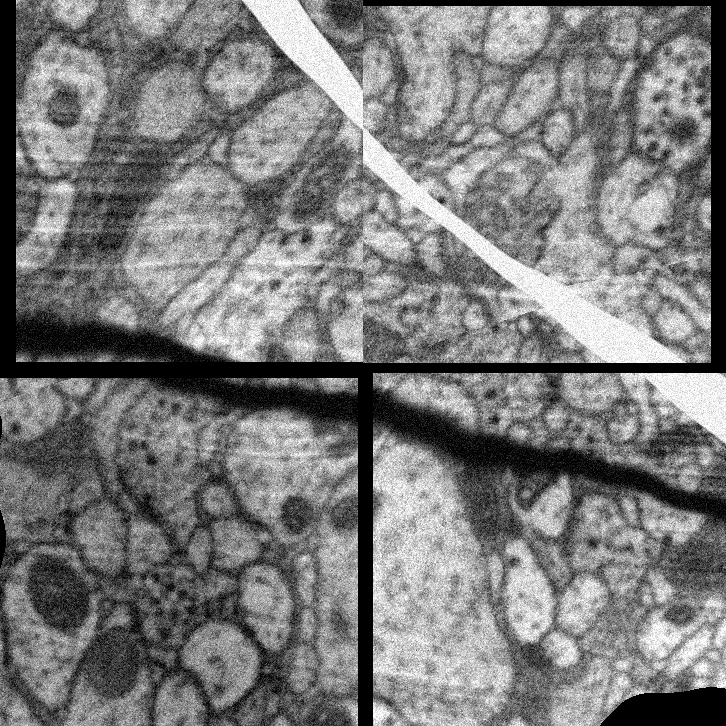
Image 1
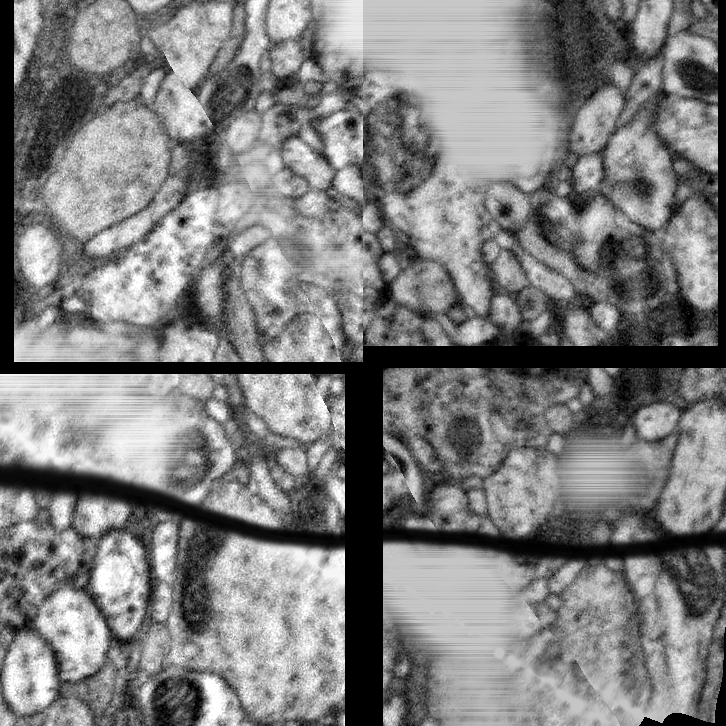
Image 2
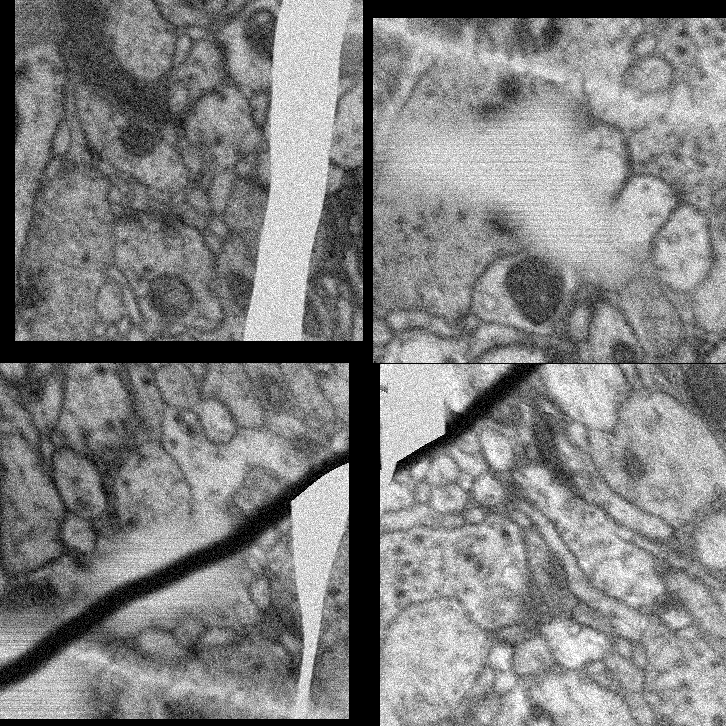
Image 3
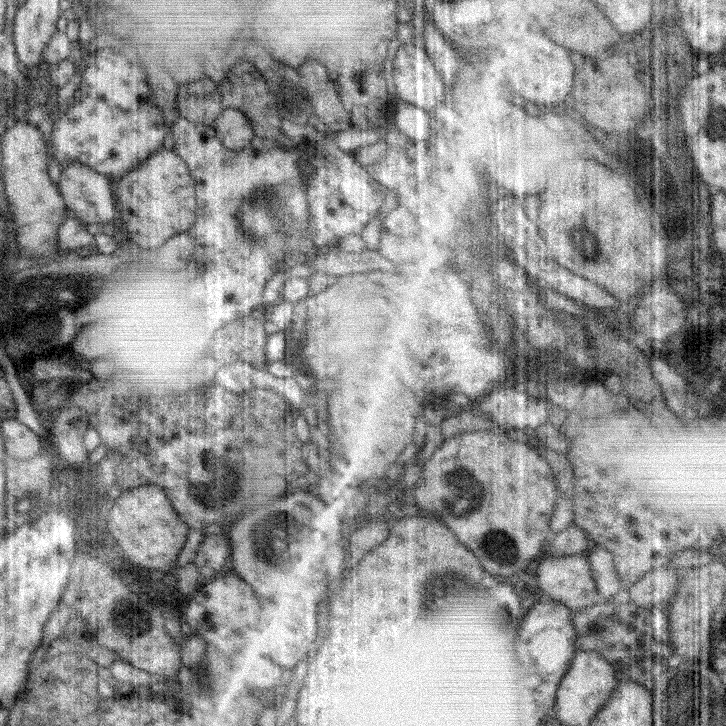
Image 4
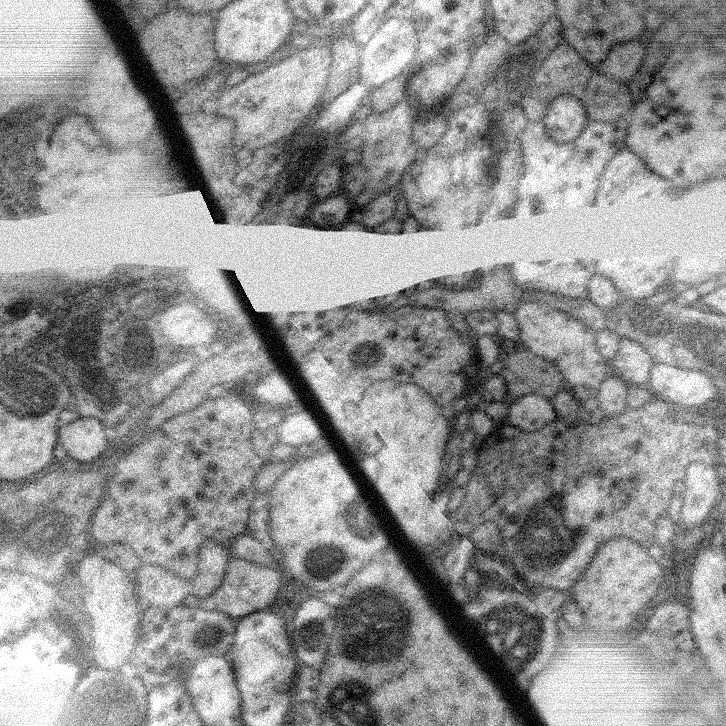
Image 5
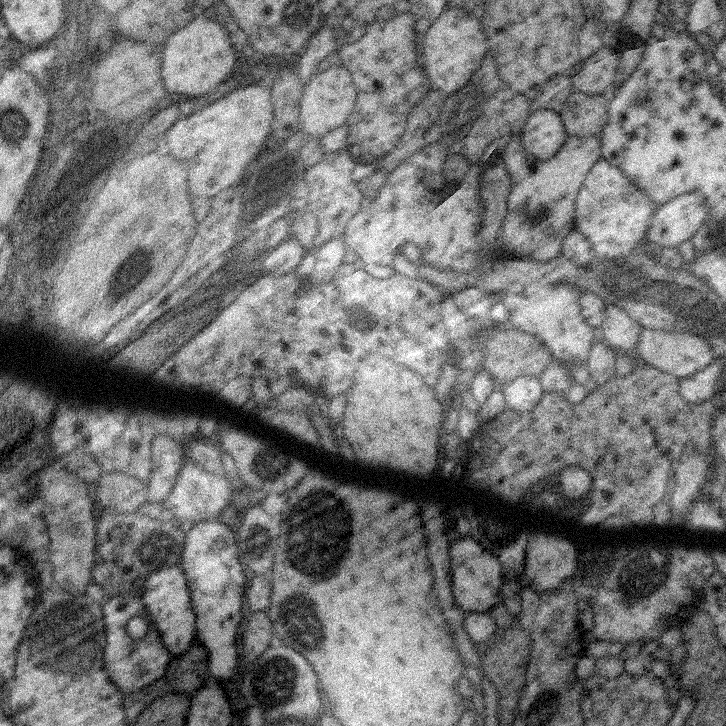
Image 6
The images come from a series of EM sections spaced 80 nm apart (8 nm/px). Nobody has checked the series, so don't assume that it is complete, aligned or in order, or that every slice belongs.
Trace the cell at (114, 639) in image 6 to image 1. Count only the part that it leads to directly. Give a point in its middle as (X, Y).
(179, 715)

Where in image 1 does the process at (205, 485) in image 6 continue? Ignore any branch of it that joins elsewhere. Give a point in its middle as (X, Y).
(235, 544)

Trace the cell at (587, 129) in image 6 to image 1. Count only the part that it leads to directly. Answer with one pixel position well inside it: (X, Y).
(603, 68)

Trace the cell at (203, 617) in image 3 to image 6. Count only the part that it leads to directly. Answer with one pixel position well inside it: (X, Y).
(509, 355)

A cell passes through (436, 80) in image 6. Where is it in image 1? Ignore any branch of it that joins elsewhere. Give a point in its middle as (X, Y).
(521, 24)

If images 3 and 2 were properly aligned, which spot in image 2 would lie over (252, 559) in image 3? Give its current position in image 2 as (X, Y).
(389, 243)

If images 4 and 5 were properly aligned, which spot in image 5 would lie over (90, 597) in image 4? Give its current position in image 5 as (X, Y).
(670, 658)

